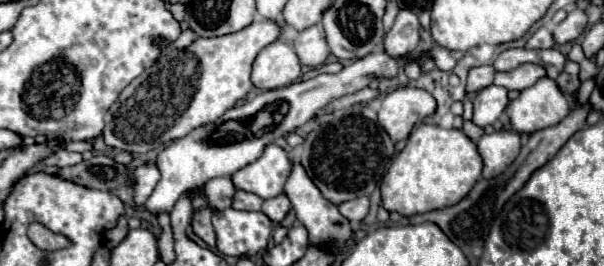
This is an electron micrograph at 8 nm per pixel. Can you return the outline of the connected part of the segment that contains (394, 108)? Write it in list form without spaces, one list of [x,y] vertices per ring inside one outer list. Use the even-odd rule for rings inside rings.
[[[399,87],[385,95],[379,109],[379,121],[389,137],[397,143],[407,139],[413,125],[431,115],[435,107],[437,103],[429,91],[417,87]]]

